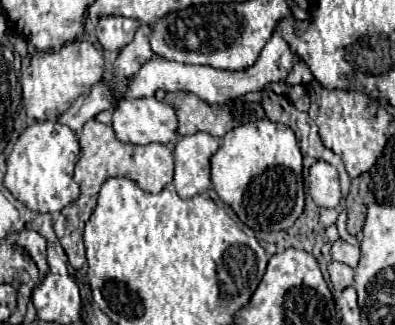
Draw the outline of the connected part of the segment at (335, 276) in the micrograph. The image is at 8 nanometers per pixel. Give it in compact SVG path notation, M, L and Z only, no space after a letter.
M332 261L328 265L328 273L330 273L330 281L336 291L344 291L346 287L350 287L354 283L354 271L344 263Z

